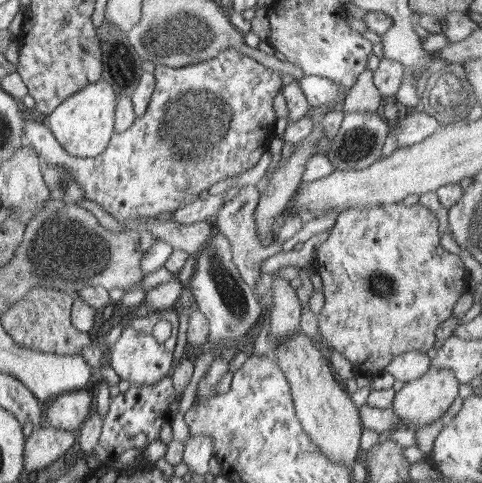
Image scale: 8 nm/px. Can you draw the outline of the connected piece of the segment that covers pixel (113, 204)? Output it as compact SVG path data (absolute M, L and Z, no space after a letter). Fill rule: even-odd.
M229 47L224 51L218 53L216 57L209 59L208 61L196 62L194 65L187 66L167 66L156 65L155 72L155 88L147 105L147 110L141 115L135 118L132 125L128 129L121 132L113 132L113 137L108 144L108 147L97 155L97 157L81 158L66 153L65 149L57 142L51 129L41 122L27 120L24 122L25 139L36 150L37 155L41 159L45 159L50 165L61 165L65 167L67 172L80 184L83 195L86 200L96 202L103 210L106 210L111 216L113 216L119 223L124 222L130 218L142 219L142 218L154 218L160 213L176 212L179 207L189 205L198 200L198 195L201 191L206 191L214 183L228 179L228 177L238 177L242 175L248 169L252 169L258 163L262 153L269 149L269 143L275 133L274 123L276 123L276 112L274 112L274 97L281 91L282 80L281 74L276 71L268 69L262 65L259 61L256 61L250 55L246 55L241 51L238 51L234 47Z

